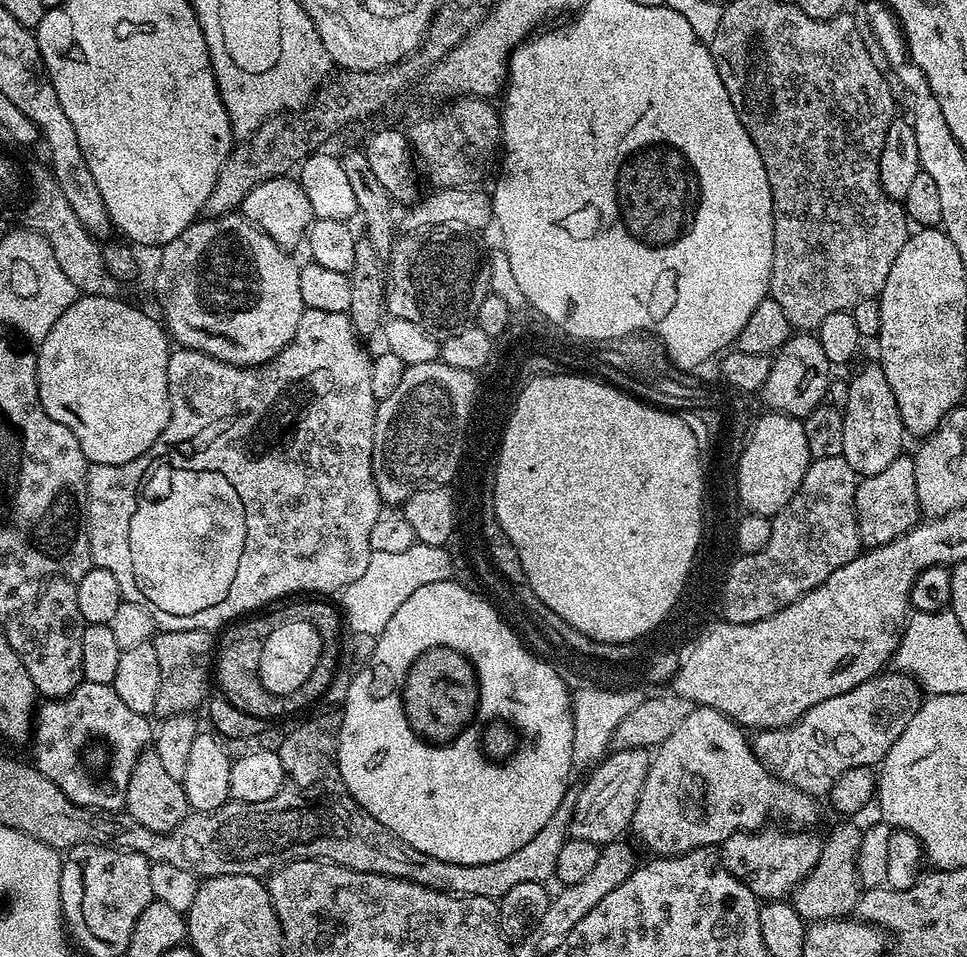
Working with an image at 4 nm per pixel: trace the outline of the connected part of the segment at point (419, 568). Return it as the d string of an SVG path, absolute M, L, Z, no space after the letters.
M417 542L410 546L410 550L397 550L394 554L373 552L370 562L366 562L365 572L355 582L350 582L350 586L346 586L338 596L338 608L347 631L378 637L382 630L386 630L386 622L394 618L395 612L402 607L402 602L406 602L406 598L410 598L410 594L415 594L421 586L453 579L448 551L447 547Z

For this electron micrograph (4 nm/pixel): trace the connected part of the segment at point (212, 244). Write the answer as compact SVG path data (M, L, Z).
M243 215L197 219L159 252L156 296L164 307L162 323L179 347L210 354L239 368L254 368L273 360L294 338L305 309L298 286L300 264L289 249L280 248L274 238L255 228Z

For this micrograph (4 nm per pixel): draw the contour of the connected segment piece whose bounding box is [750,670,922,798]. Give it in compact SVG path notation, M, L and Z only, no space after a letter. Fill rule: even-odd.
M885 670L846 694L818 702L787 728L757 731L750 743L768 773L820 798L846 770L879 765L894 742L898 742L902 730L910 726L910 718L914 718L921 703L922 689L911 676L900 670Z

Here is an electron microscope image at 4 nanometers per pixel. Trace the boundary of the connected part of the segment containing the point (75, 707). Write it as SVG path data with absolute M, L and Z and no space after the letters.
M84 680L70 695L62 697L61 700L45 699L43 703L39 705L36 713L36 723L34 725L34 743L31 745L31 748L33 747L32 752L36 755L34 766L42 774L46 774L46 778L50 778L50 782L54 782L58 786L58 790L62 790L62 794L66 794L66 798L70 798L70 802L74 802L83 808L101 810L104 812L119 812L124 808L126 786L130 782L130 774L134 770L136 763L140 760L140 757L145 755L147 748L144 747L146 747L147 744L149 747L154 740L153 725L151 728L148 723L150 723L149 717L130 710L130 706L126 706L126 702L122 702L122 698L118 698L118 694L113 690L110 684L99 684L98 682Z

